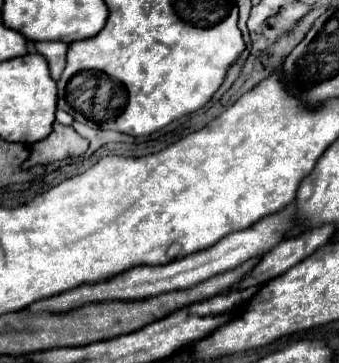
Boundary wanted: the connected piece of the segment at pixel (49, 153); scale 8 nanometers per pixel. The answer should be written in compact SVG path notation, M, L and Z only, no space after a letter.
M55 123L49 137L31 145L29 159L23 163L23 167L29 169L33 165L47 165L57 159L77 157L77 155L83 155L87 147L89 147L89 141L81 137L73 127Z

